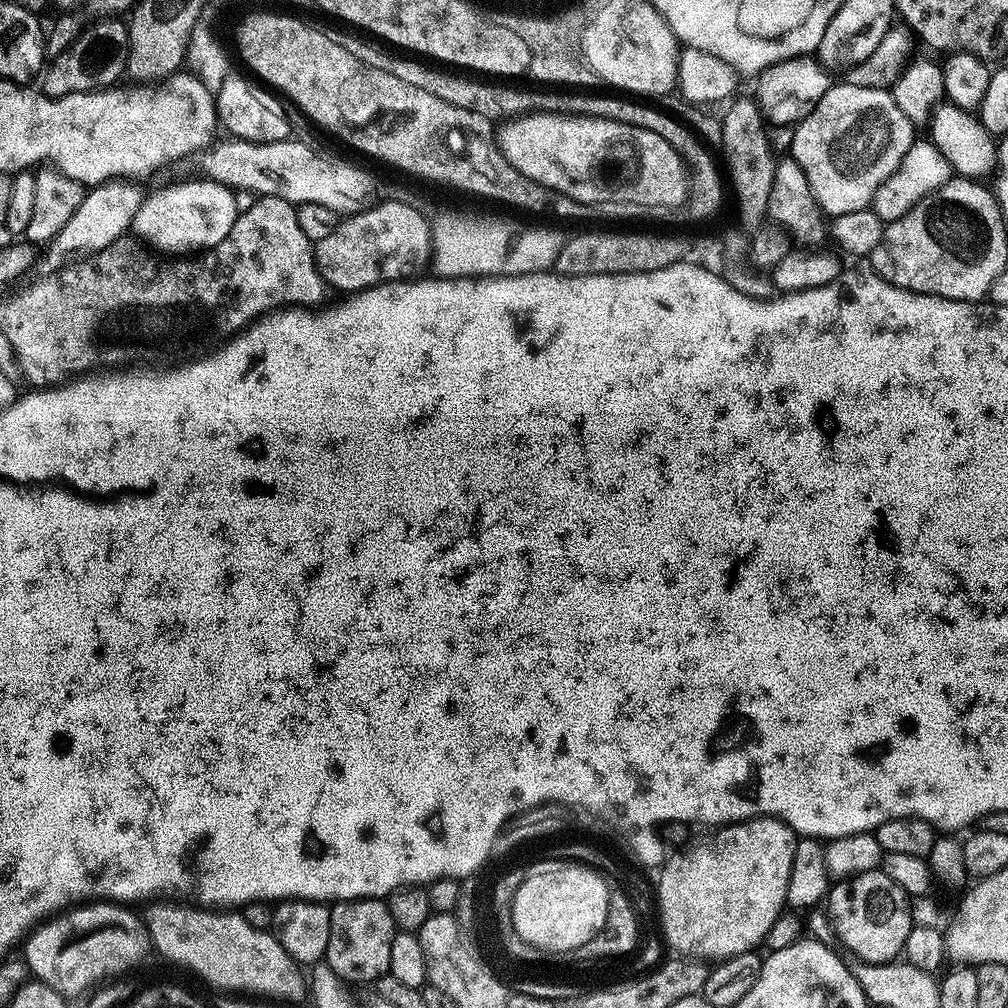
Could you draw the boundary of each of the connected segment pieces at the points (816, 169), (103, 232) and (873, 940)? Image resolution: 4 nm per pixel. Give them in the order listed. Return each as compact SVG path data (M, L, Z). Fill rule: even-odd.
M845 82L845 84L836 84L833 88L825 87L821 91L820 101L817 105L810 110L804 120L795 125L792 133L790 156L791 159L798 162L798 166L802 166L802 174L806 174L806 182L810 182L810 190L825 215L833 217L838 214L854 213L856 210L869 207L872 203L874 190L878 190L878 186L882 186L882 182L886 178L890 178L890 174L894 174L894 170L898 170L898 162L902 162L906 150L910 150L912 145L914 139L914 133L912 132L914 132L914 126L910 122L910 118L906 118L906 114L902 114L902 110L898 110L898 106L888 88L867 88L866 86Z
M118 179L95 185L85 195L82 206L74 210L74 218L70 218L70 222L66 222L66 226L62 226L55 239L47 245L47 248L52 251L52 256L64 262L77 254L99 252L113 241L121 239L131 229L132 219L142 199L142 192L132 184L135 183Z
M877 870L833 883L826 897L826 911L828 919L832 921L837 941L841 945L844 943L843 947L847 951L868 964L890 964L903 953L906 946L906 934L910 934L912 929L914 917L912 917L911 903L913 904L913 901L908 893L902 890L902 886L898 886L898 882L894 882L894 878L886 878L883 870Z

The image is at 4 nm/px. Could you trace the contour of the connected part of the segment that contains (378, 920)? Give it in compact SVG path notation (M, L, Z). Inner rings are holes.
M383 899L345 900L331 905L330 942L326 946L324 960L336 976L352 984L368 984L388 975L390 966L390 942L397 934L396 923L390 918L390 910Z

